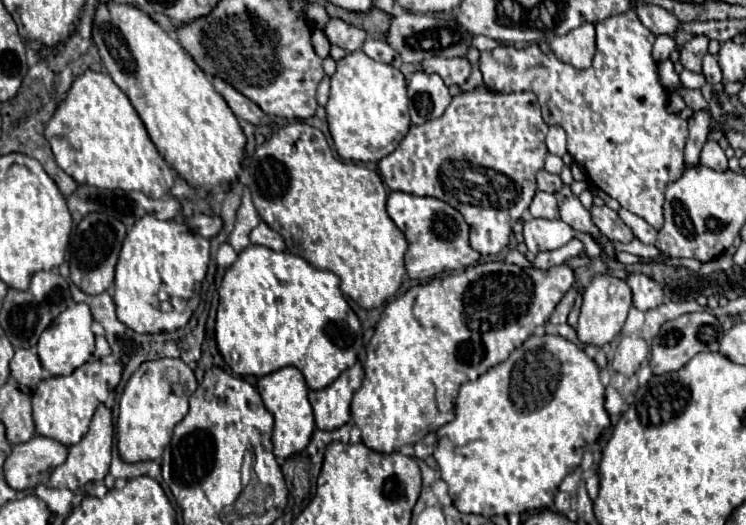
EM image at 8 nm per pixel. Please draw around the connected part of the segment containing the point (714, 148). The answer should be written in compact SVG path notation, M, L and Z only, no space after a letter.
M707 140L701 150L701 164L713 170L727 170L727 156L715 140Z

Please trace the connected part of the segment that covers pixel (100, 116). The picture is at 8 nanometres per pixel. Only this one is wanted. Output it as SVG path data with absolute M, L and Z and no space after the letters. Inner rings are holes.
M87 70L73 80L53 116L45 122L45 138L63 172L79 184L107 190L139 190L161 198L173 184L173 168L151 142L137 110L109 74Z

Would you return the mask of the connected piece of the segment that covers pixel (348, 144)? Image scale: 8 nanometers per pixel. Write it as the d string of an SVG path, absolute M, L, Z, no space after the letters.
M361 50L351 52L337 62L325 110L337 154L343 160L353 162L379 162L401 144L411 126L405 76L391 64L371 60Z

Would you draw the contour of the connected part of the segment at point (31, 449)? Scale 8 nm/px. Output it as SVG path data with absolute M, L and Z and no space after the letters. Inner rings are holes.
M33 436L29 442L13 446L11 456L5 460L5 480L15 490L35 488L49 476L43 472L61 466L65 458L65 444L45 436Z

